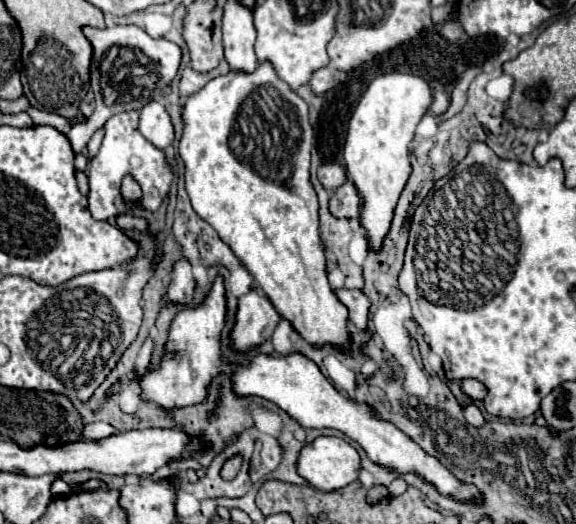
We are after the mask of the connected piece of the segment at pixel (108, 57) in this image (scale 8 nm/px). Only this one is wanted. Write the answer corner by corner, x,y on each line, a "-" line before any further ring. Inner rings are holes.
117,25
107,29
83,27
83,33
93,45
93,63
91,63
91,89
97,97
95,113
83,121
71,125
67,139
75,153
81,153
87,147
91,135
105,125
107,119
121,111
139,111
143,103
151,103
151,99
163,97
163,91
169,87
173,77
181,65
181,47
167,39
153,39
141,27
135,25
-
111,85
119,89
111,89

